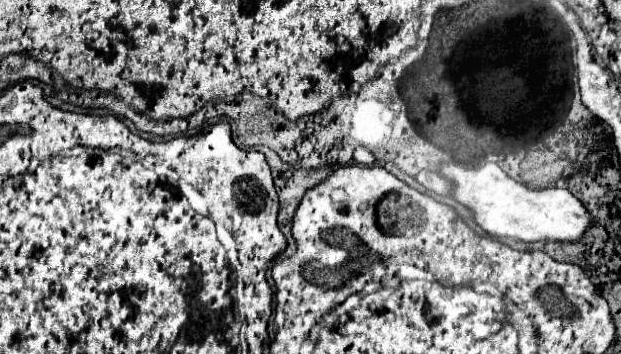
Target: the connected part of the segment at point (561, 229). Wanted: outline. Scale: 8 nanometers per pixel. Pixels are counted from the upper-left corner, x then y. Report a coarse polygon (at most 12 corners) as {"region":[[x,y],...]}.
{"region":[[441,164],[453,198],[495,238],[579,242],[591,212],[497,164]]}

